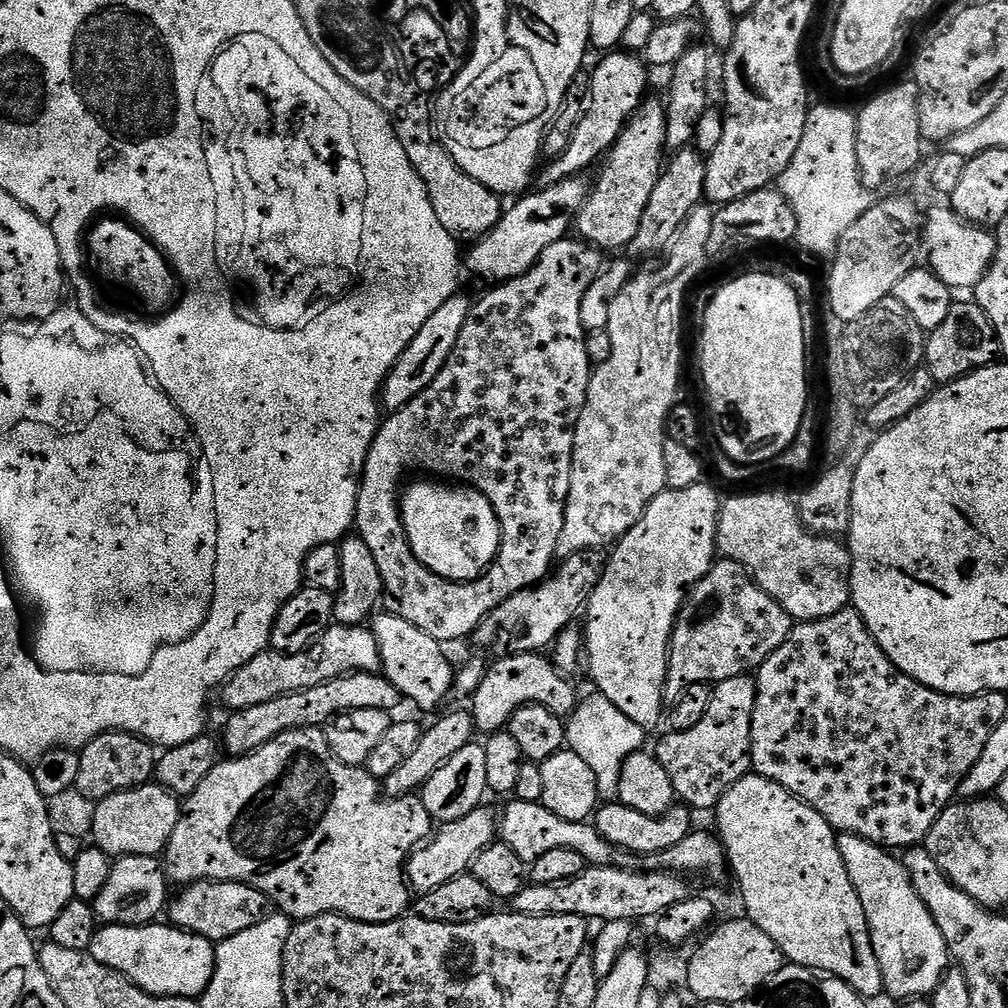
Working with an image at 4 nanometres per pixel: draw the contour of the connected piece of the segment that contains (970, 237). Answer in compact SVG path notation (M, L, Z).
M951 207L936 208L922 224L922 244L926 249L926 260L933 272L947 282L953 290L959 288L975 289L980 280L992 265L992 255L996 249L996 241L991 231L983 227L965 222L952 211Z

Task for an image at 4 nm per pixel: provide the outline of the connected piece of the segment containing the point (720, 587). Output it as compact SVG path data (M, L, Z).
M717 559L712 569L696 583L688 593L688 599L680 610L676 625L672 627L672 643L668 646L668 677L664 687L664 699L675 702L695 684L721 684L726 678L738 678L755 673L782 642L792 633L794 621L786 610L766 590L756 585L752 575L733 560Z

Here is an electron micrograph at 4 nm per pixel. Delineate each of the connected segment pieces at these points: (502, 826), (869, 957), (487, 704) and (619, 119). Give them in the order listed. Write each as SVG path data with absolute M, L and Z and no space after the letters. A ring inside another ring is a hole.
M515 798L509 799L508 802L504 812L502 808L502 815L498 820L498 836L503 843L510 846L510 850L514 850L524 860L525 865L530 866L535 860L542 858L542 854L562 848L582 854L584 861L592 866L613 863L613 846L606 842L606 838L602 838L595 823L566 822L566 818L558 818L558 814L550 814L550 810L546 810L546 806L541 803L522 802Z
M755 774L738 778L738 782L734 782L734 786L730 786L730 790L726 790L726 794L722 794L722 798L714 809L714 815L716 815L717 828L715 831L718 833L718 839L723 844L724 852L728 856L728 867L731 875L733 877L736 875L740 896L744 899L745 910L748 911L745 912L747 919L752 920L754 926L758 926L758 930L763 930L766 934L770 934L770 938L774 938L774 942L782 950L785 961L801 964L804 968L813 968L815 972L822 972L836 976L839 980L845 980L858 995L865 998L881 995L884 992L884 979L882 978L882 970L878 966L878 958L874 954L866 914L862 910L862 902L858 902L858 890L854 890L854 882L850 882L850 874L846 874L846 862L842 862L842 856L839 853L838 833L830 826L830 822L826 822L826 818L822 818L822 814L818 814L818 810L814 810L806 802L802 802L797 796L790 794L782 786L778 786L778 782Z
M513 652L501 655L496 665L484 673L482 682L470 697L470 711L477 733L491 734L507 729L514 710L527 704L544 704L546 710L565 718L571 716L578 703L576 688L569 677L557 668L547 655L539 652Z
M613 50L601 60L604 61L596 69L591 69L586 107L572 131L570 146L566 146L561 156L549 159L545 168L543 165L538 176L541 185L557 184L570 176L585 173L592 163L595 165L613 148L624 125L631 120L645 99L650 68L639 55L627 50Z

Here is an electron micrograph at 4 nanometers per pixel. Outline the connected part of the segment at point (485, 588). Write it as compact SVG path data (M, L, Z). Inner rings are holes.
M579 238L559 240L554 242L554 246L546 246L546 250L542 250L538 262L530 270L526 270L524 274L513 280L497 283L493 287L496 288L493 292L486 293L481 300L477 299L473 303L472 314L468 317L466 326L462 326L462 334L458 334L458 346L454 346L450 358L446 358L446 366L442 366L438 378L434 378L434 382L430 382L430 386L426 386L426 390L422 390L422 394L418 394L418 398L406 402L406 406L391 413L381 423L380 427L376 429L375 438L372 439L368 457L364 459L364 474L360 478L360 489L356 499L355 531L374 554L374 562L378 566L378 571L382 573L384 595L387 603L392 603L391 611L397 616L406 618L406 622L410 622L410 626L418 626L418 630L430 634L430 638L439 640L445 646L451 645L451 640L467 641L475 632L476 627L499 604L506 602L506 598L518 594L524 588L531 588L533 584L540 583L545 576L549 575L550 569L553 567L552 560L557 559L556 547L558 546L558 538L562 534L564 511L570 494L570 470L574 462L574 434L578 426L578 418L582 418L582 410L588 401L588 383L591 382L594 371L592 359L588 357L588 342L582 326L582 300L586 298L590 284L600 273L602 267L600 256L602 256L601 249ZM407 472L429 472L432 475L429 477L447 478L449 481L471 486L476 491L485 494L504 492L500 496L500 505L496 510L496 517L500 523L500 551L504 554L516 552L516 560L497 558L475 580L447 580L430 571L414 554L414 550L406 538L406 530L400 517L400 497L402 485L405 483L404 475Z

